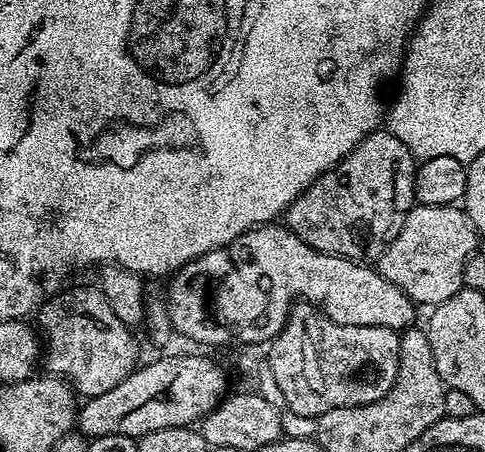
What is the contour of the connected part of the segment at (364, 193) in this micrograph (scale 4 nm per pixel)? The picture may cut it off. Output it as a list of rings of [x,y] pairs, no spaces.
[[[377,130],[371,132],[342,162],[338,162],[326,174],[322,174],[303,194],[288,207],[286,227],[302,242],[306,242],[316,252],[331,256],[341,256],[347,260],[361,262],[379,261],[380,255],[398,238],[408,213],[416,204],[416,170],[418,161],[415,156],[398,142],[393,132]]]

